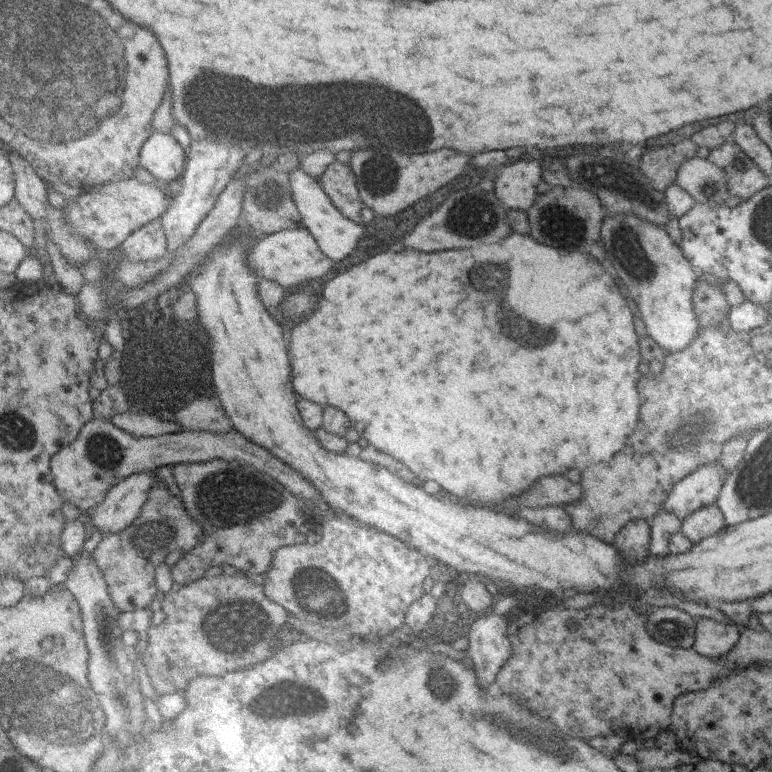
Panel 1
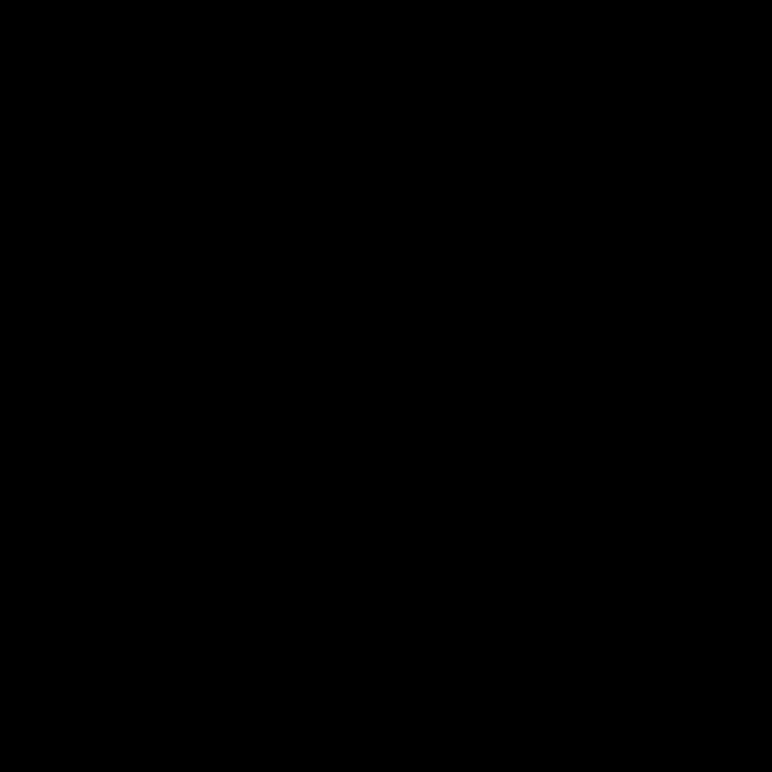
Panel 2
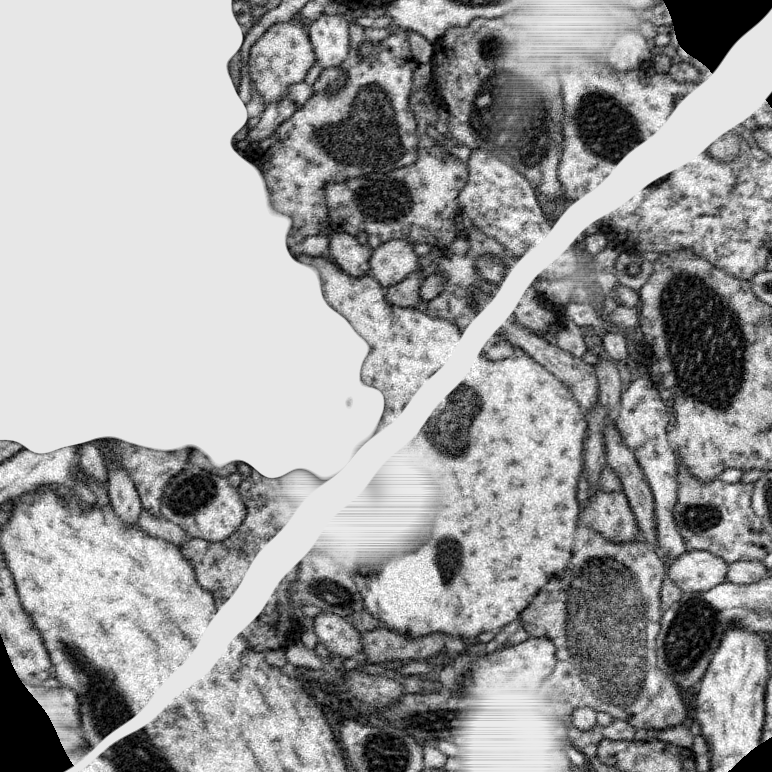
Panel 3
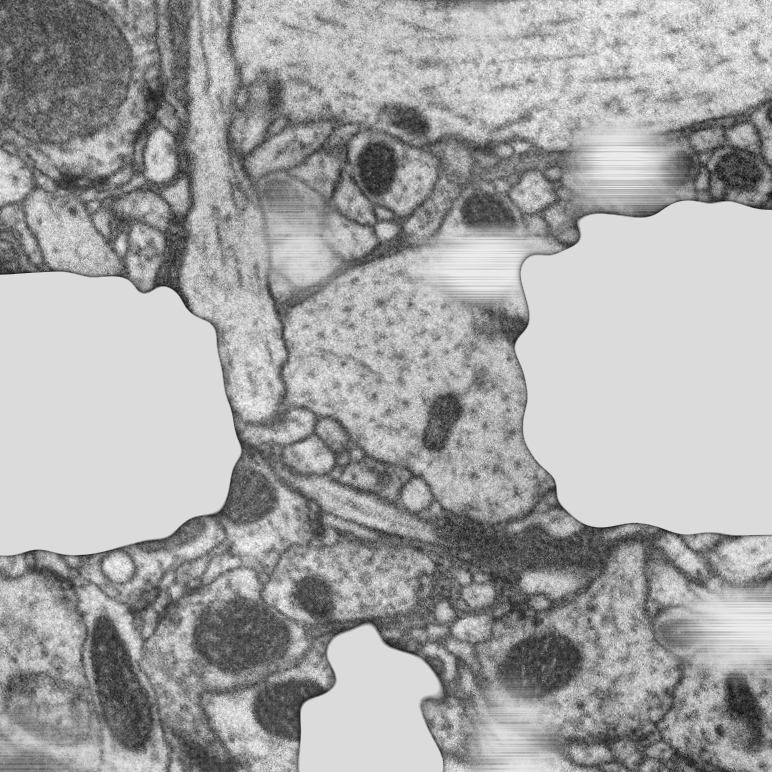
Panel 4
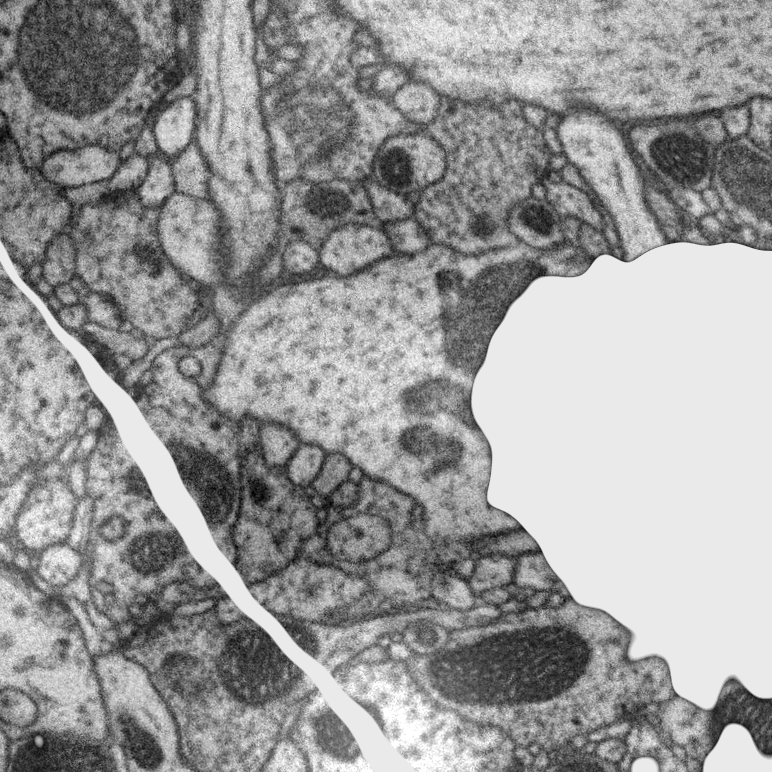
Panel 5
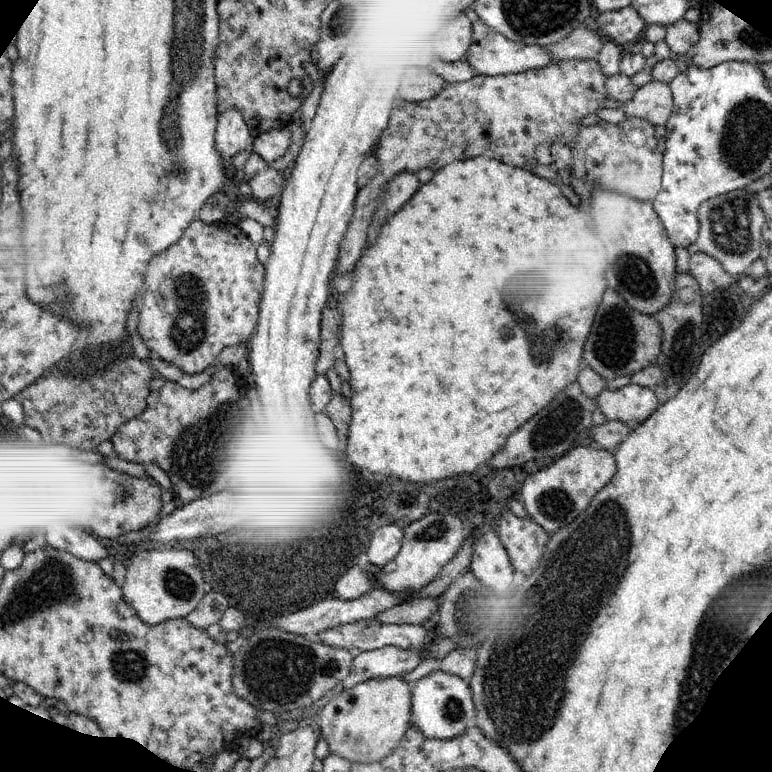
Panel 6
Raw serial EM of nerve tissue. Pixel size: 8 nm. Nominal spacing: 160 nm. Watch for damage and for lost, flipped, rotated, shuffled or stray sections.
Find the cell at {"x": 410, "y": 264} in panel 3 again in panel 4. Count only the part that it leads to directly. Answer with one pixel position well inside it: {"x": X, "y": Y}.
{"x": 311, "y": 456}

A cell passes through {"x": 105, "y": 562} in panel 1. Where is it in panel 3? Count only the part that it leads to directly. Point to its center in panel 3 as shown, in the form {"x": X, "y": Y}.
{"x": 367, "y": 129}

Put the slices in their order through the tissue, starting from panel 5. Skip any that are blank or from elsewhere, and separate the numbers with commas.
5, 3, 4, 1, 6

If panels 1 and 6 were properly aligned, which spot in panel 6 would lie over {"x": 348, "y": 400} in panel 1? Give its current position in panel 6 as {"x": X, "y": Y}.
{"x": 352, "y": 410}

